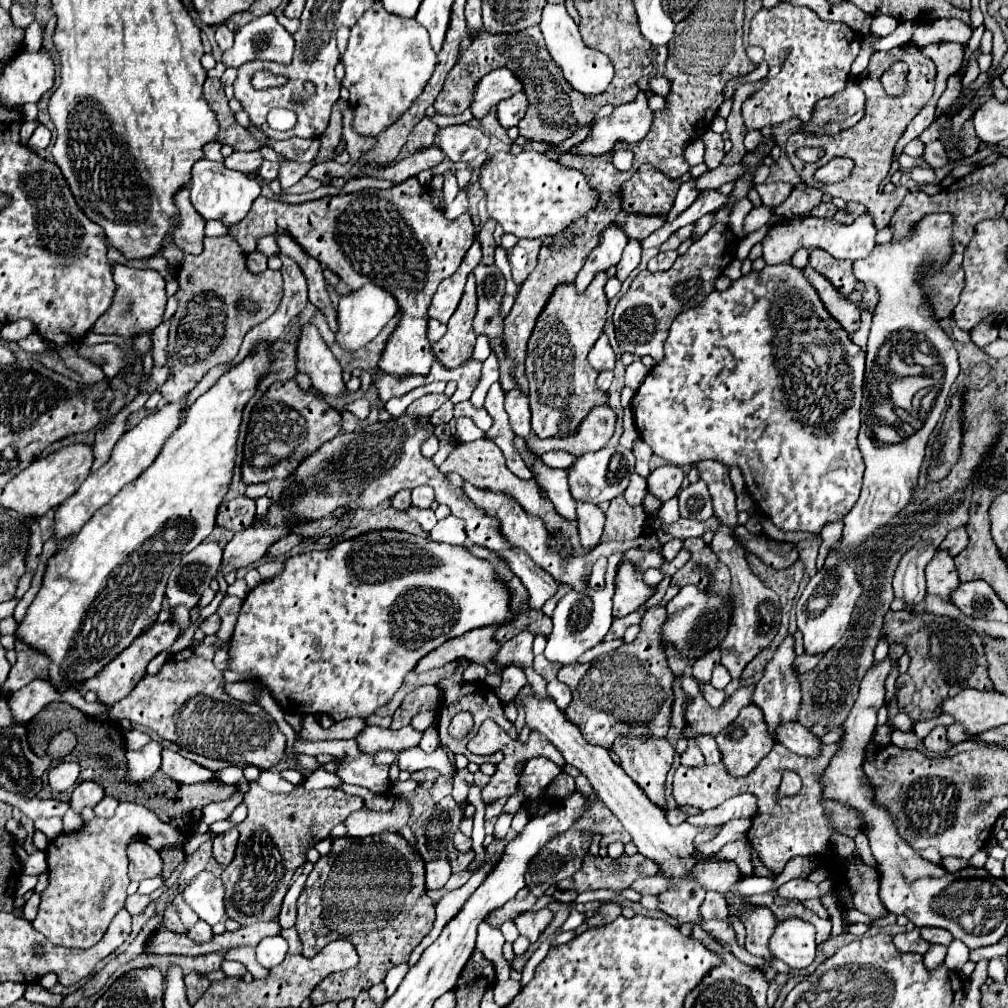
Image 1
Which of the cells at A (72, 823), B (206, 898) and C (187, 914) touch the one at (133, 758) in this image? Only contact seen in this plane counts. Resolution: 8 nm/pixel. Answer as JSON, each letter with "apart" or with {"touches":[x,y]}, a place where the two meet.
{"A":"apart","B":"apart","C":"apart"}

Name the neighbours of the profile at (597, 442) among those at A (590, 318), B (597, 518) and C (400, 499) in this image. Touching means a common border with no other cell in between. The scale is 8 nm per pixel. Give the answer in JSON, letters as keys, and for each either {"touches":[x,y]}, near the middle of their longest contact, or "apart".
{"A":{"touches":[575,430]},"B":"apart","C":"apart"}

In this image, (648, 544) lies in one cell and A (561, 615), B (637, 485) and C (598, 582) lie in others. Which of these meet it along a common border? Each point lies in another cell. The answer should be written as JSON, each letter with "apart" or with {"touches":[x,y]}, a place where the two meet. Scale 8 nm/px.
{"A":{"touches":[581,590]},"B":"apart","C":{"touches":[596,561]}}

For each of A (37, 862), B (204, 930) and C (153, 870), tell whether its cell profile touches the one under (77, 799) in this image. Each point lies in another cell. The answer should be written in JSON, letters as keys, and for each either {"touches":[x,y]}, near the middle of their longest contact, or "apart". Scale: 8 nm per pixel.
{"A":"apart","B":"apart","C":"apart"}

